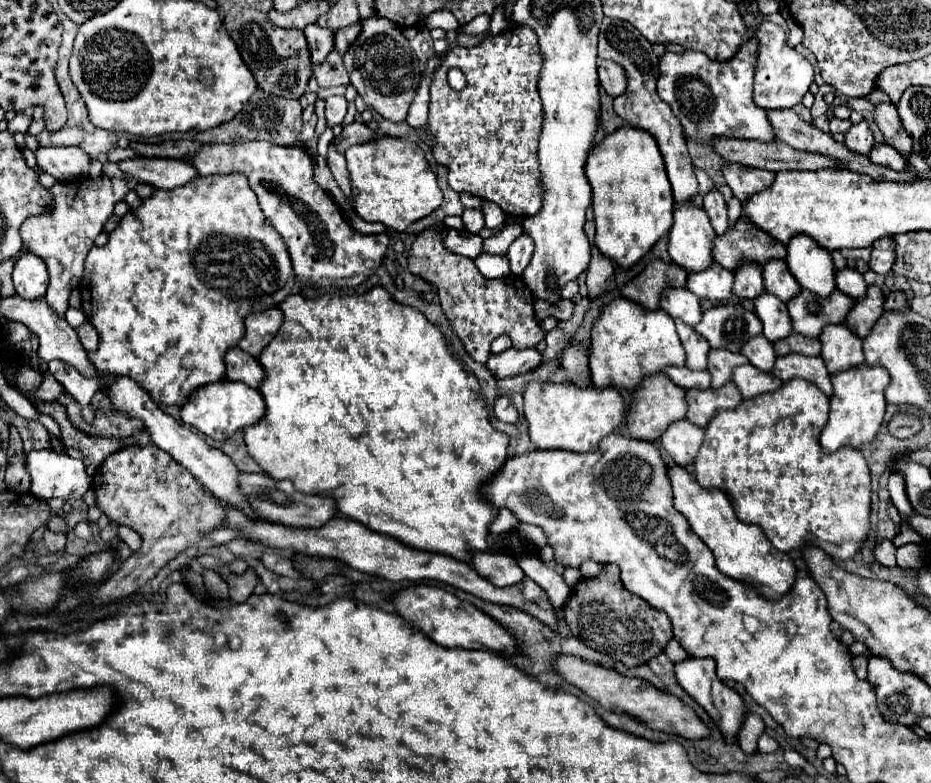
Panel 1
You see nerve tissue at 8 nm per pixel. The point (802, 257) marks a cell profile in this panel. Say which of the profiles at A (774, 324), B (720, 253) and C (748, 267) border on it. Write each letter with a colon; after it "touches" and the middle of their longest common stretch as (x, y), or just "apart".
A: apart
B: touches (785, 251)
C: apart

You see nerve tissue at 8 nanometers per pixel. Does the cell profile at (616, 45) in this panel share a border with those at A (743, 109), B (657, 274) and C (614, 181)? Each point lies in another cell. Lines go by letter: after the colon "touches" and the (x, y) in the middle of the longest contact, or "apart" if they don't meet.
A: touches (667, 102)
B: apart
C: touches (660, 154)

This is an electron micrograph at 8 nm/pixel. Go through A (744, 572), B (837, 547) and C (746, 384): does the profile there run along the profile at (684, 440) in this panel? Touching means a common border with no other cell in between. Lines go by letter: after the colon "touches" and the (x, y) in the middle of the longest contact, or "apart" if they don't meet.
A: touches (680, 465)
B: touches (700, 447)
C: apart

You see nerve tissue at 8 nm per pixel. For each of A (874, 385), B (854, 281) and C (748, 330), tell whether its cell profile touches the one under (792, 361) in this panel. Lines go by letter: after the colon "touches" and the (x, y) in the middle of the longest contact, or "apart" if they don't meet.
A: touches (831, 385)
B: apart
C: apart

